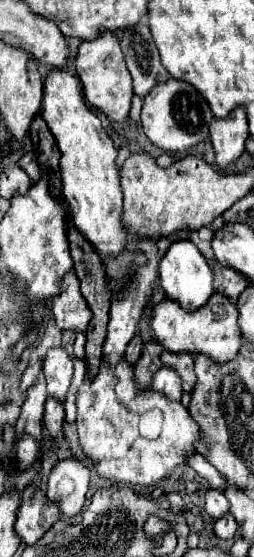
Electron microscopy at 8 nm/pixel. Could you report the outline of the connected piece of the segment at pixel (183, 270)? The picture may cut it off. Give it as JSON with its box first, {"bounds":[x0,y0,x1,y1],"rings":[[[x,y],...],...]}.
{"bounds":[159,241,215,311],"rings":[[[177,241],[169,247],[169,251],[159,263],[159,285],[163,287],[167,297],[177,301],[185,311],[197,311],[215,293],[213,271],[209,263],[205,261],[205,257],[199,253],[199,249],[191,241]]]}

